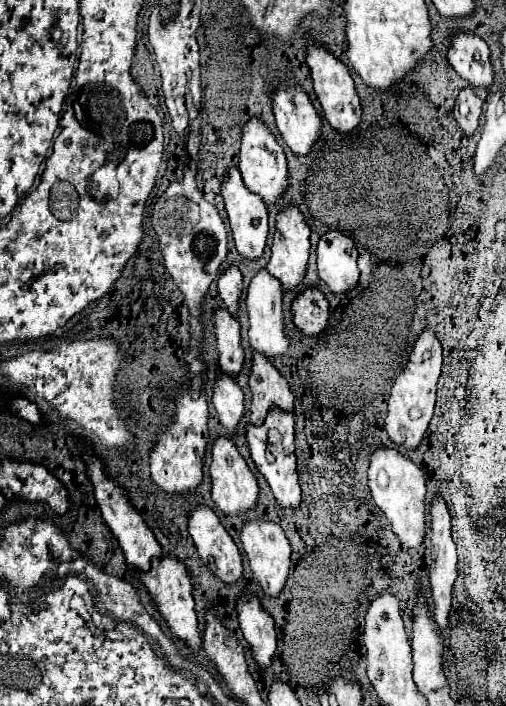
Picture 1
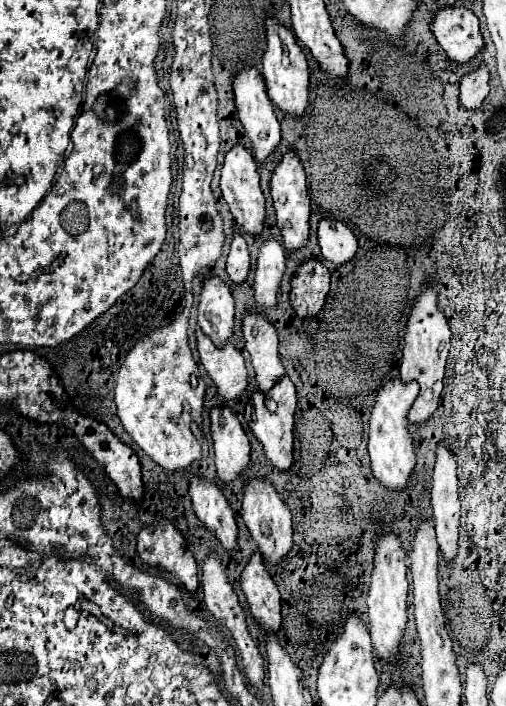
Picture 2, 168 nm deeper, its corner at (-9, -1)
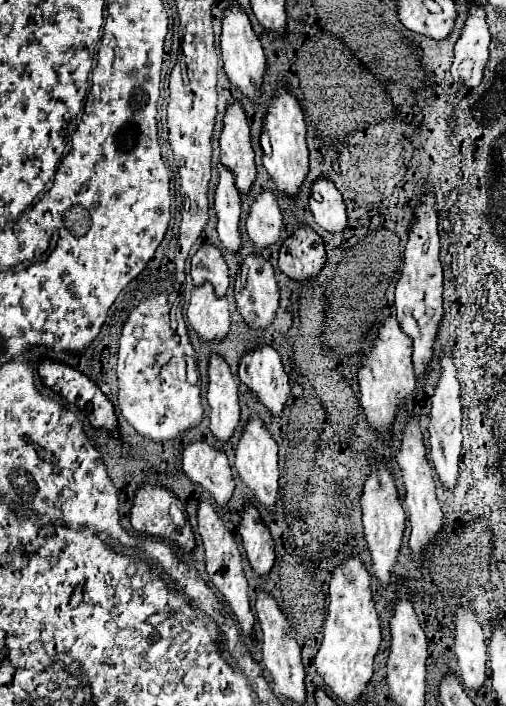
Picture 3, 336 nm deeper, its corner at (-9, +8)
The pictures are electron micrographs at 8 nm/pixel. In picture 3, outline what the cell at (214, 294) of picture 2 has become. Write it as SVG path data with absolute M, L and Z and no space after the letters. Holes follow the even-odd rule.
M205 242L195 252L195 256L191 258L191 278L195 284L203 284L203 280L209 280L215 286L217 296L225 296L229 288L229 272L217 246Z

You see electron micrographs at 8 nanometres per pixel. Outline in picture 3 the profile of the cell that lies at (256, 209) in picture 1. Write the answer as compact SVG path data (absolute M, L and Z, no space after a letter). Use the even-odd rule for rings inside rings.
M231 100L227 104L223 116L223 132L219 136L219 148L221 164L227 164L227 168L235 172L235 186L241 194L247 194L255 180L257 168L253 162L253 148L249 140L249 122L239 100Z

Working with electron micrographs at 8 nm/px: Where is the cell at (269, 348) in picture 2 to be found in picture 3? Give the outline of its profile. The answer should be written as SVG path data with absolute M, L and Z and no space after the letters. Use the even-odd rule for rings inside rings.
M249 254L239 264L235 276L235 300L243 320L253 330L263 330L273 322L279 306L275 270L261 254Z

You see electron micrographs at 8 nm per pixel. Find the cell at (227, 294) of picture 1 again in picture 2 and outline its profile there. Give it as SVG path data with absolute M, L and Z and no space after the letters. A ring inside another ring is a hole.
M235 231L231 251L227 255L227 275L233 285L241 285L249 275L249 251L239 231Z

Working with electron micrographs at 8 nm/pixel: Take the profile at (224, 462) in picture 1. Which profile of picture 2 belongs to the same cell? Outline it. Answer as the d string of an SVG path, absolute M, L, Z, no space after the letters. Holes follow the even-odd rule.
M229 407L211 409L211 437L217 475L225 485L231 485L241 471L249 467L251 447L241 423Z

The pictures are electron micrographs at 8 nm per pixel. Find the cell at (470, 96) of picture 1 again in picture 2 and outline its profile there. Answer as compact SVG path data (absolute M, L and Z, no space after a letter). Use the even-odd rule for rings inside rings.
M479 67L477 71L471 71L461 81L461 105L467 109L479 109L483 105L483 99L489 93L489 71L487 67Z

